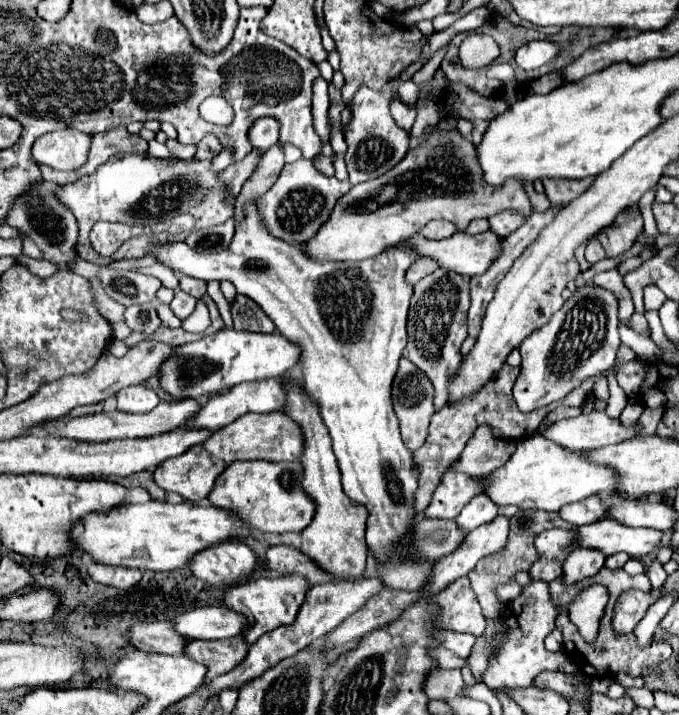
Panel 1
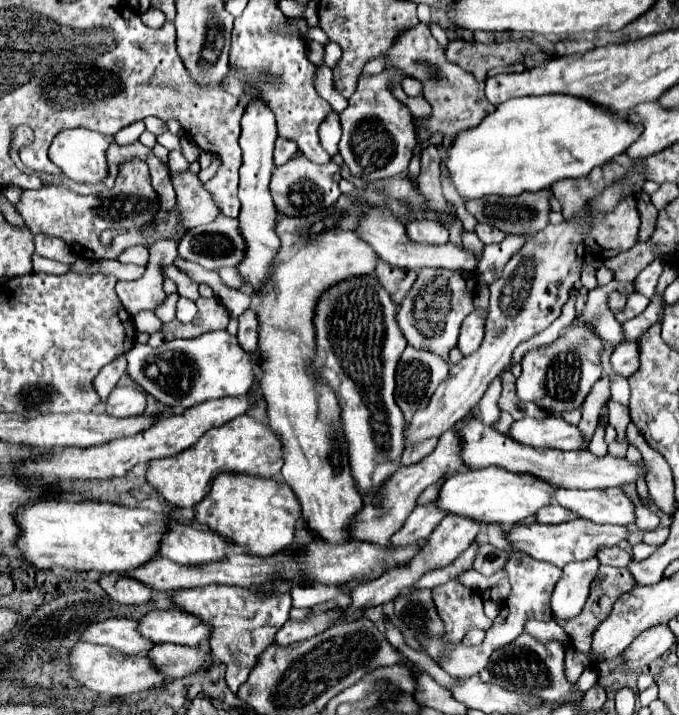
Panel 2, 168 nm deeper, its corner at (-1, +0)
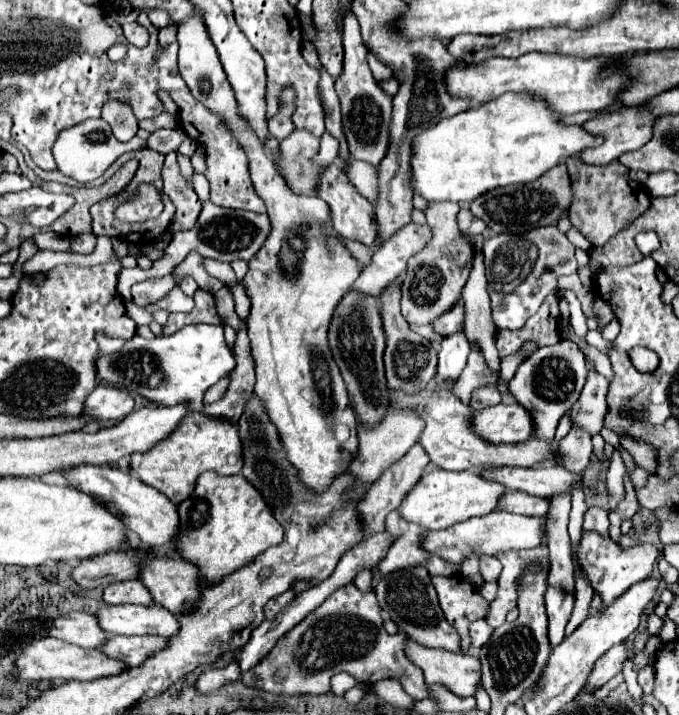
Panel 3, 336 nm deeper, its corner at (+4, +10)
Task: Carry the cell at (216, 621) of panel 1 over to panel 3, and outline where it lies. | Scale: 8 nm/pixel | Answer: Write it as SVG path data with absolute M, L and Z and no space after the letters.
M104 606L94 612L98 624L108 634L158 634L174 636L178 632L178 620L164 606Z

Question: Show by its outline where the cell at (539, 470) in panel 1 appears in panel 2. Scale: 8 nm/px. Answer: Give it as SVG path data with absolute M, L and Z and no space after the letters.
M483 468L477 472L467 470L467 472L453 474L445 480L443 490L439 492L437 504L439 508L451 514L469 516L483 524L489 524L489 522L515 524L517 520L533 516L537 514L539 508L551 504L553 490L557 488L559 486L537 480L535 476L517 476L517 472L505 472L505 468Z

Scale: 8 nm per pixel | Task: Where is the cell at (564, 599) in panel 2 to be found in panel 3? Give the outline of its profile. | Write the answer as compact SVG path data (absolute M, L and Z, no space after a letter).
M548 588L546 612L548 612L548 640L550 646L558 646L564 640L564 628L574 606L574 596L562 590Z

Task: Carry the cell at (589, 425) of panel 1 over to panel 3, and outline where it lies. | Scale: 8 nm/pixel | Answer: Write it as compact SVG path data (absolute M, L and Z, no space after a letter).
M496 404L472 412L472 430L486 442L514 444L528 440L534 426L528 410L520 404Z

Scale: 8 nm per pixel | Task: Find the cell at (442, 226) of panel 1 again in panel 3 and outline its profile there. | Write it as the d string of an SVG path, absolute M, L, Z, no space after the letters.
M410 222L408 226L404 226L402 230L398 230L392 238L388 238L388 240L374 252L370 264L362 268L358 280L352 284L352 290L360 292L360 294L368 294L368 296L372 296L372 298L380 298L380 294L384 292L384 288L388 288L388 286L400 276L400 272L406 270L408 258L414 256L416 252L420 252L420 250L426 246L426 242L428 242L430 236L432 236L430 226L420 226L420 224L414 224L414 222Z

